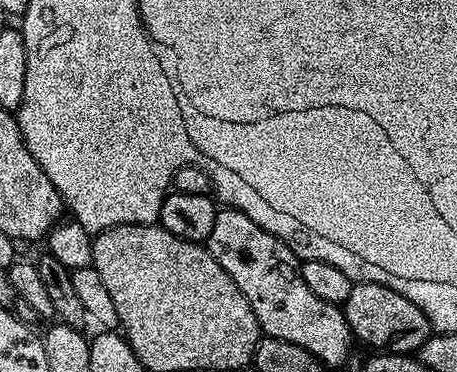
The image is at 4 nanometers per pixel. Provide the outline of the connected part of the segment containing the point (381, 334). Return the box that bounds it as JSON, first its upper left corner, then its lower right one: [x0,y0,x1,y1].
[342,282,433,355]

